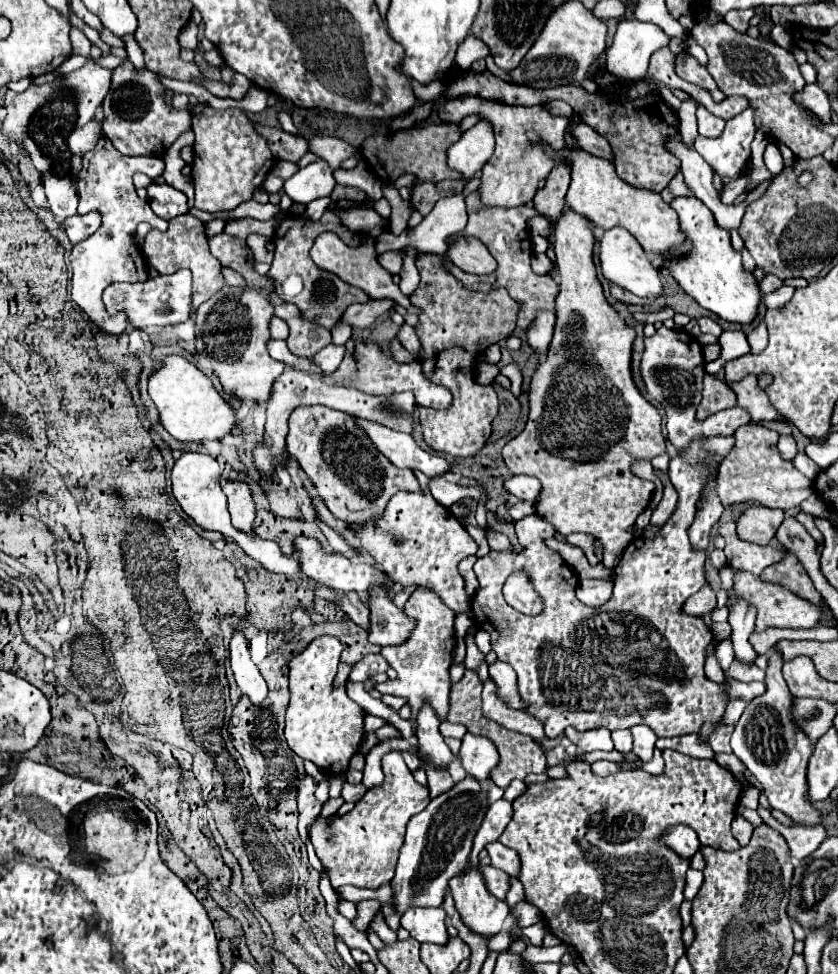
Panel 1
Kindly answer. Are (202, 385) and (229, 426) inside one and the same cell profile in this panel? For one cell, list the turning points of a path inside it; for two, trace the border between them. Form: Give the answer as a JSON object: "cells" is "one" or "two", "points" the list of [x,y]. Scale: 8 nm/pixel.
{"cells":"one","points":[[206,408]]}

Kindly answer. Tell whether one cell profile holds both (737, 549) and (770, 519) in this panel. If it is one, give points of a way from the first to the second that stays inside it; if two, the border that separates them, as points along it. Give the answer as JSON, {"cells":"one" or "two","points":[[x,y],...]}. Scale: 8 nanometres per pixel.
{"cells":"two","points":[[737,522],[737,533],[742,540],[761,545],[769,544],[772,541]]}

